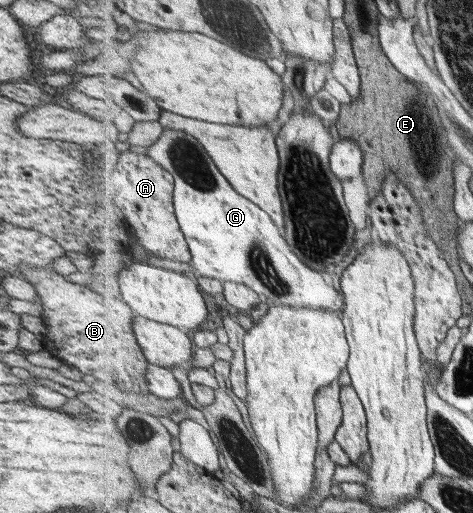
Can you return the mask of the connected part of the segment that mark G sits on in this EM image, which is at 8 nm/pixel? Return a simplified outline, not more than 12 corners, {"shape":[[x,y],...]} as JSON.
{"shape":[[196,137],[146,149],[175,177],[193,275],[280,305],[344,295]]}

